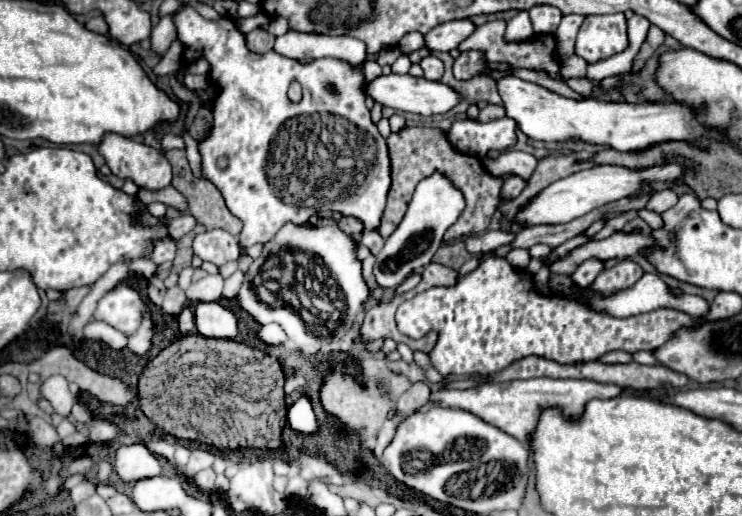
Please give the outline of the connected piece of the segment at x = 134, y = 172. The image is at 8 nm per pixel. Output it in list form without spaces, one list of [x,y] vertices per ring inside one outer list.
[[[106,133],[102,143],[96,145],[96,149],[106,159],[110,171],[116,177],[132,179],[138,187],[146,187],[146,189],[164,189],[166,185],[170,185],[170,179],[172,179],[170,163],[164,157],[164,153],[154,149],[154,147],[132,141],[130,137],[124,137],[124,135],[118,135],[118,133]]]

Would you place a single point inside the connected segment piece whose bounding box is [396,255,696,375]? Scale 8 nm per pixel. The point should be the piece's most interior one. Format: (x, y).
(493, 316)

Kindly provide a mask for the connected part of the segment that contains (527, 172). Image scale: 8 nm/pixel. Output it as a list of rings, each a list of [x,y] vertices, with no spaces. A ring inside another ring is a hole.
[[[506,151],[506,153],[500,153],[498,159],[486,157],[484,163],[492,173],[498,173],[498,175],[500,173],[502,175],[516,173],[524,180],[529,181],[538,165],[538,159],[534,155],[522,153],[522,151]]]

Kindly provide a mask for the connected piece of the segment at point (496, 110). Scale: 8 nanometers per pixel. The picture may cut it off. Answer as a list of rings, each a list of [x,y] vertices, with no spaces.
[[[486,105],[482,111],[480,111],[480,121],[494,121],[494,119],[500,119],[504,117],[506,111],[502,105]]]

